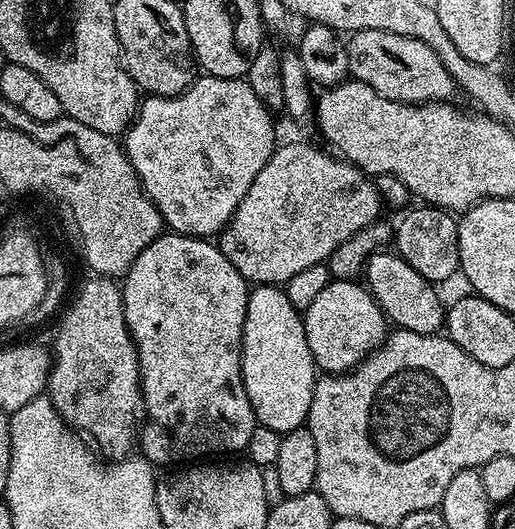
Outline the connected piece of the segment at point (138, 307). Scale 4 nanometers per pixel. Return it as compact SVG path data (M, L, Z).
M165 231L159 237L154 239L154 243L150 243L150 247L146 247L146 251L142 251L142 255L138 255L138 259L134 259L134 263L128 268L127 273L122 277L122 292L124 295L124 314L126 315L126 323L128 329L132 333L132 338L136 344L138 351L138 359L140 360L140 389L144 392L144 407L146 410L146 420L143 422L142 428L138 434L138 449L141 454L153 466L159 465L172 465L168 467L176 467L181 463L196 463L201 459L212 459L215 453L236 453L239 451L247 450L250 443L250 431L254 431L254 427L258 424L250 399L246 395L246 387L244 386L244 376L242 375L242 363L240 362L240 348L242 347L242 335L244 334L244 324L246 323L246 307L248 306L248 294L250 292L249 282L244 280L244 276L234 267L234 263L230 263L230 259L226 259L224 252L220 250L219 244L213 243L211 240L203 237L185 237L182 233L174 233Z

